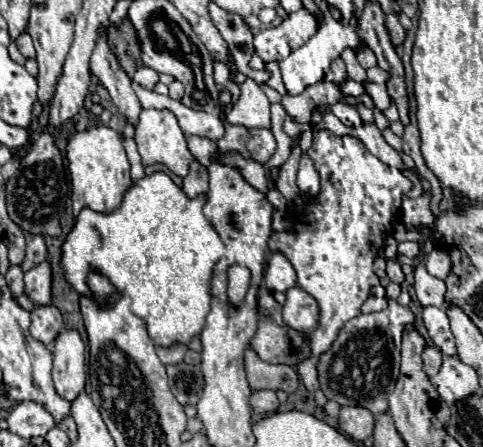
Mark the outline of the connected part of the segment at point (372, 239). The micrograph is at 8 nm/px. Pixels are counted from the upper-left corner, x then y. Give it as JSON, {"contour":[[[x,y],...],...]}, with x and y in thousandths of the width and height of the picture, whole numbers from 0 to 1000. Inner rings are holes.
{"contour":[[[663,289],[650,298],[638,351],[663,387],[667,427],[634,454],[634,468],[609,472],[600,512],[563,521],[555,553],[596,575],[613,602],[617,638],[663,682],[663,718],[642,749],[646,799],[658,803],[687,776],[712,723],[745,705],[766,642],[783,638],[770,588],[787,570],[795,535],[812,521],[812,499],[828,477],[828,454],[841,432],[841,405],[845,423],[853,409],[828,378],[795,369],[729,302],[700,306]]]}

